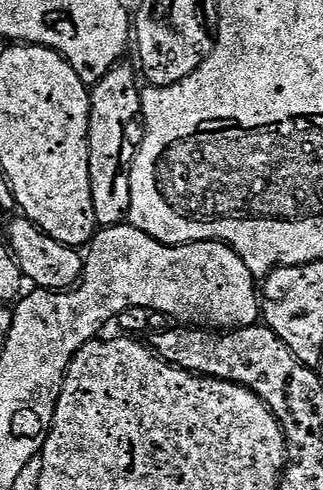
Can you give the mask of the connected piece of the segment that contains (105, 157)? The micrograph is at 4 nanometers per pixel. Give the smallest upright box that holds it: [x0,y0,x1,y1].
[89,61,145,228]

